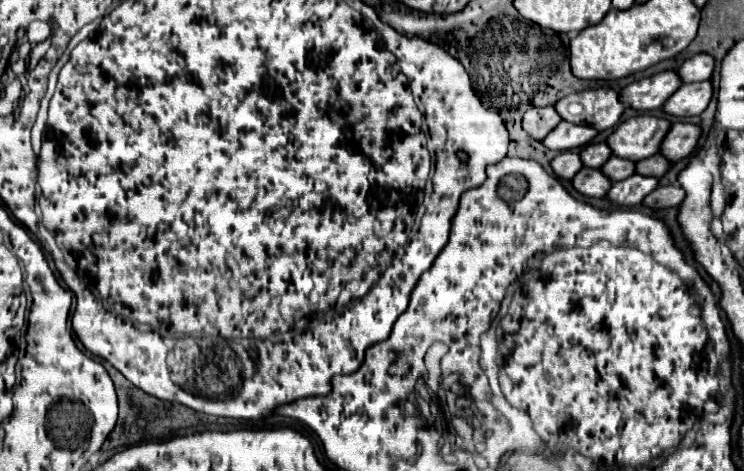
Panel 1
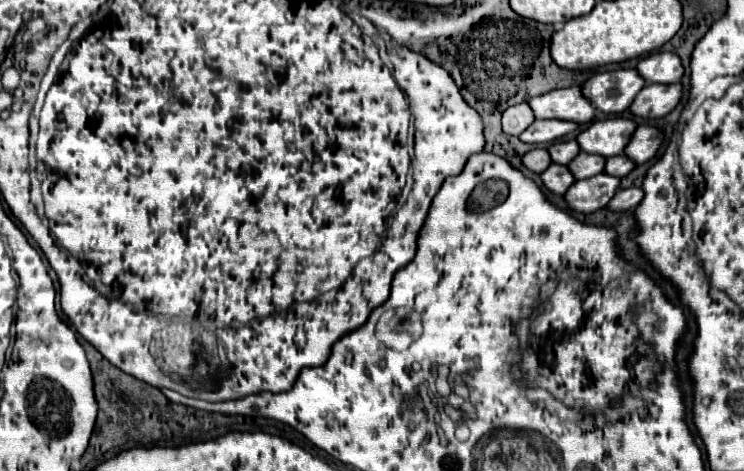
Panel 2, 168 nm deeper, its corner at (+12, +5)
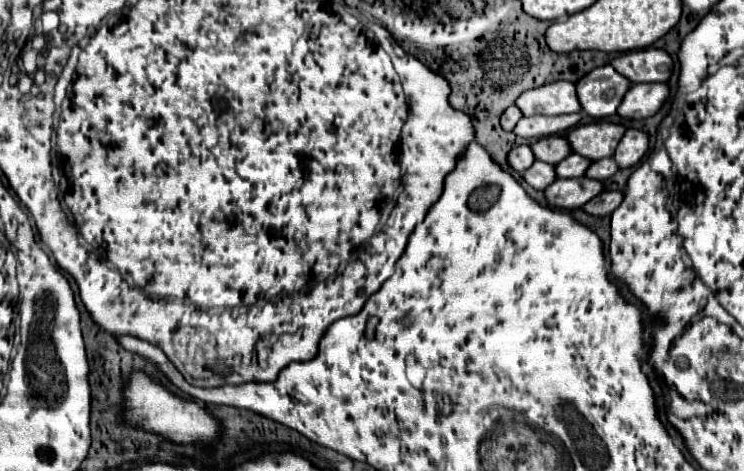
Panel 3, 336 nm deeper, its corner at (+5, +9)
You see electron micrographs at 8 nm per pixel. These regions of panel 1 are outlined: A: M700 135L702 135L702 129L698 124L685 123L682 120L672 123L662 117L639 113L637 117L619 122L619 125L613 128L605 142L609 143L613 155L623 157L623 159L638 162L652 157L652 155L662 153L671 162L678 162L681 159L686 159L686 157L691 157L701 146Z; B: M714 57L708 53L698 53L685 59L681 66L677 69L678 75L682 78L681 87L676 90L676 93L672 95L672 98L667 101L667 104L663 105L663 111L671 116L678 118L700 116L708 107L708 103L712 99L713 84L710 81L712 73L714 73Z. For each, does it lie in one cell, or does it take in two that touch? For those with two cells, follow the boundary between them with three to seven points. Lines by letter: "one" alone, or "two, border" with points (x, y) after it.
A: two, border (673, 123), (663, 137), (659, 152)
B: two, border (709, 80), (695, 81), (682, 83)

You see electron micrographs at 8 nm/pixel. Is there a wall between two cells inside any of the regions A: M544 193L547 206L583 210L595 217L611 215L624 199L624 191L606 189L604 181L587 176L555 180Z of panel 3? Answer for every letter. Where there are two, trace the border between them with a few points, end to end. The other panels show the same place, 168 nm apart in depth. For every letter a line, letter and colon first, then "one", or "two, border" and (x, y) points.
A: two, border (606, 189), (590, 199), (580, 209)

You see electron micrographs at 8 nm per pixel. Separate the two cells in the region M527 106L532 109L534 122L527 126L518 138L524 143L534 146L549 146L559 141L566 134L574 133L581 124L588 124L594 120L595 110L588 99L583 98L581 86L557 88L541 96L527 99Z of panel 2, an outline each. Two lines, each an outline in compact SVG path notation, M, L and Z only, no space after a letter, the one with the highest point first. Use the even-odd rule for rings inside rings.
M581 86L550 90L527 99L527 106L535 119L559 119L578 125L591 123L596 113L590 101L583 98Z
M534 119L518 138L524 143L534 146L549 146L559 141L566 134L574 133L579 125L559 119Z

